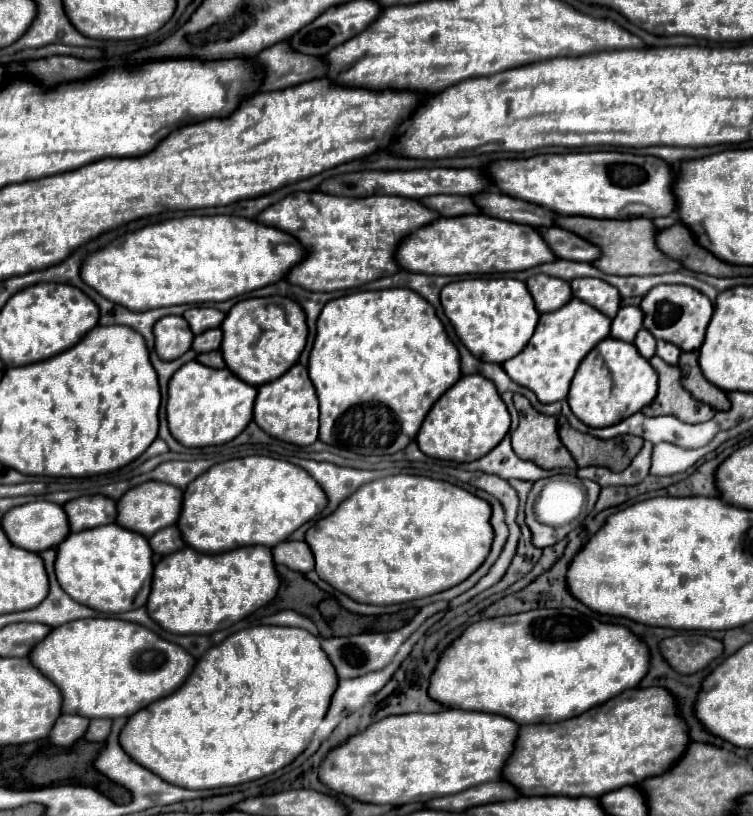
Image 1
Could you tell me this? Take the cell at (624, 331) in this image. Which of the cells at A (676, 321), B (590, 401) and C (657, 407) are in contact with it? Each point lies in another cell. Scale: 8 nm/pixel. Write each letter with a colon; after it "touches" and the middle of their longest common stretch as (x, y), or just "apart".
A: touches (643, 315)
B: touches (620, 339)
C: apart

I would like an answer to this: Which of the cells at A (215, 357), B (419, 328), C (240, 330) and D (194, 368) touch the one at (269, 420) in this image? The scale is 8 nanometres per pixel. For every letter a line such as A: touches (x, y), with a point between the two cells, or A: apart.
A: apart
B: touches (317, 398)
C: touches (277, 377)
D: touches (253, 403)

